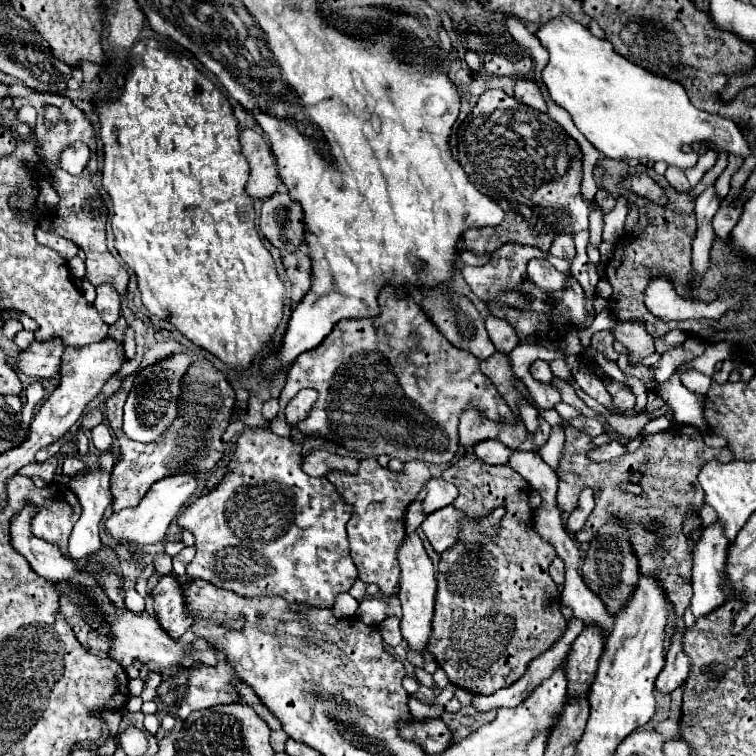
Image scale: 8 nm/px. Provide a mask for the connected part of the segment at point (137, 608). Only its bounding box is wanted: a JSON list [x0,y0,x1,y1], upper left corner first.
[124,587,146,615]

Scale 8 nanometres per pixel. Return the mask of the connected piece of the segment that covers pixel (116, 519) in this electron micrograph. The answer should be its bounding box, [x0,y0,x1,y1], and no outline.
[106,471,198,545]

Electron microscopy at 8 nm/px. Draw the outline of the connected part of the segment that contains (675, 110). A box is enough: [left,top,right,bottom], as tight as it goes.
[536,17,752,171]

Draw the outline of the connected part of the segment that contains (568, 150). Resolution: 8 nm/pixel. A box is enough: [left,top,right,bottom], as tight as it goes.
[456,89,600,255]

